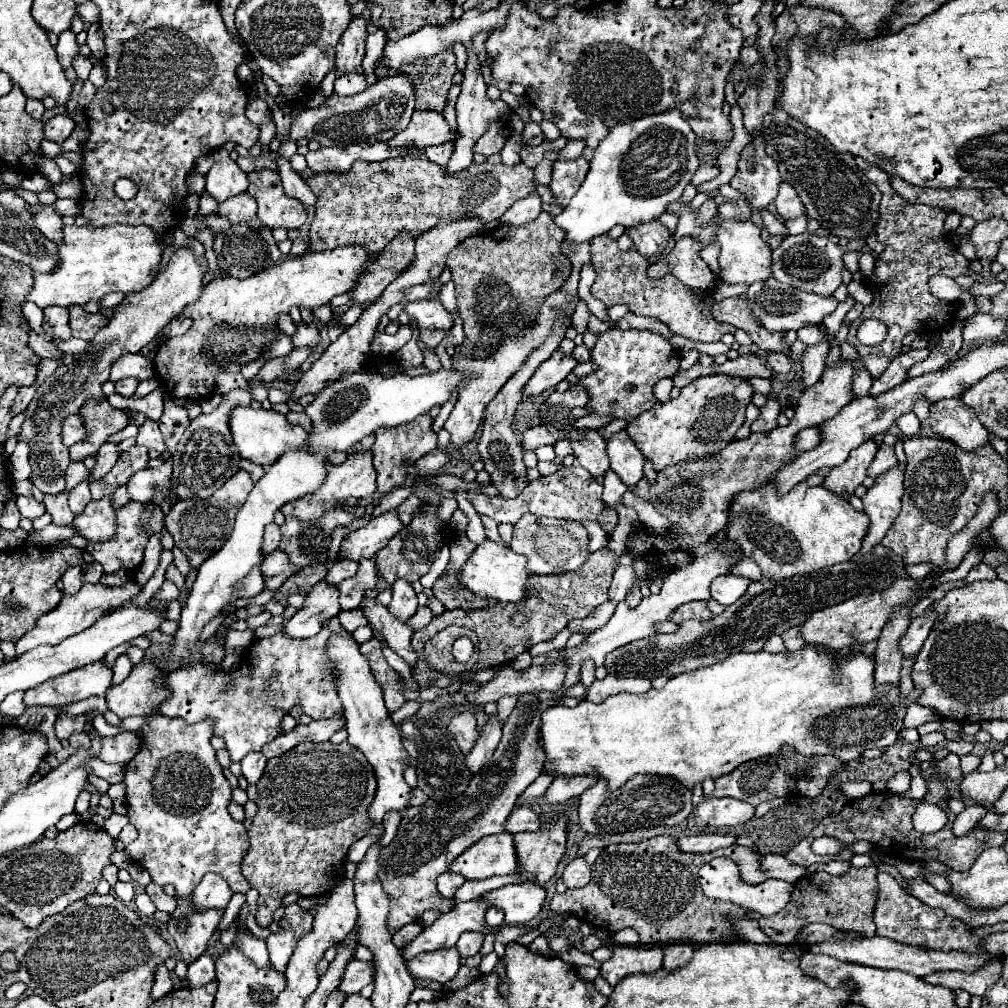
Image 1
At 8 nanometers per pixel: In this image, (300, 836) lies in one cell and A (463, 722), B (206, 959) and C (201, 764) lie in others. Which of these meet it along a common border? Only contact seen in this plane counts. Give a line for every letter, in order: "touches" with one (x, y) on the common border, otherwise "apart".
A: apart
B: apart
C: touches (243, 860)

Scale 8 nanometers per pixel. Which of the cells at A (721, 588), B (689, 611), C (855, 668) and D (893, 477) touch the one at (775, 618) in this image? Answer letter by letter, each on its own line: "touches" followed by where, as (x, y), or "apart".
A: touches (740, 595)
B: touches (695, 618)
C: touches (715, 663)
D: touches (866, 553)

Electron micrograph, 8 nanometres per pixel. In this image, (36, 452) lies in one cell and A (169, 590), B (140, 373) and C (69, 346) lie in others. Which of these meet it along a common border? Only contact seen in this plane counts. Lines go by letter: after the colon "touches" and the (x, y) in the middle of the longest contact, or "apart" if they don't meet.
A: apart
B: touches (117, 359)
C: touches (84, 349)

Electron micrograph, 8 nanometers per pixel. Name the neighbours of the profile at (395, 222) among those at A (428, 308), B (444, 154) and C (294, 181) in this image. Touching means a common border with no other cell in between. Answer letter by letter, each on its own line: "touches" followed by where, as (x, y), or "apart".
A: apart
B: touches (432, 161)
C: touches (311, 191)

